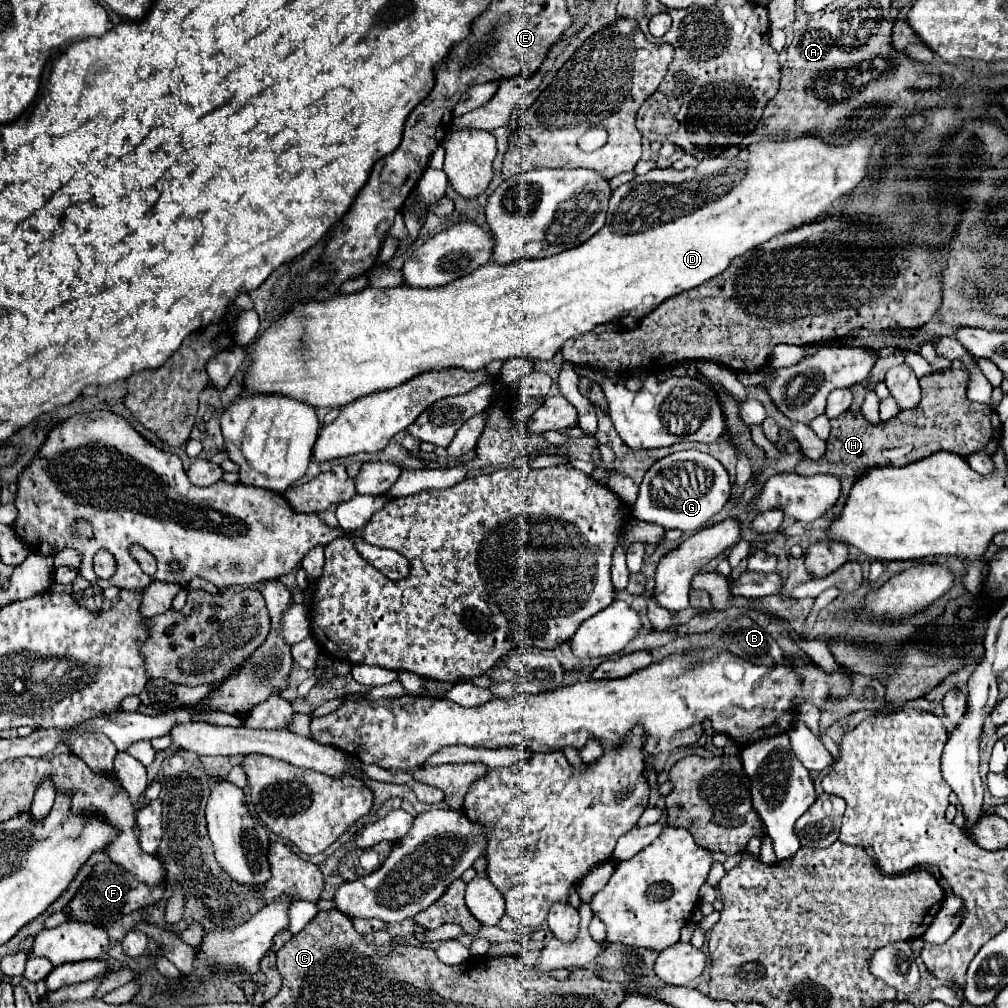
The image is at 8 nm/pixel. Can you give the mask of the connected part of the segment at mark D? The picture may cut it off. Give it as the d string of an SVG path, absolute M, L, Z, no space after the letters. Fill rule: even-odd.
M802 135L796 139L784 139L784 141L774 141L774 139L764 139L760 143L750 145L748 149L740 151L734 157L708 157L702 159L698 163L698 167L686 167L682 171L668 167L668 169L650 169L646 175L634 177L632 181L620 185L616 191L612 191L610 197L610 205L606 211L606 225L592 235L586 243L566 249L554 257L546 257L546 259L522 259L510 265L498 265L498 263L486 263L482 267L478 267L476 271L472 271L470 275L464 275L444 287L436 287L436 289L412 289L406 285L400 287L392 287L392 289L372 289L366 287L362 291L356 293L340 293L334 299L328 301L308 301L302 305L294 305L292 309L288 309L282 317L278 317L270 327L266 327L262 333L258 333L252 349L250 349L250 365L244 371L244 379L240 383L240 389L244 393L280 393L286 397L292 397L296 401L302 401L314 409L320 407L344 407L364 395L376 393L376 391L384 391L384 389L392 389L402 385L404 381L424 373L424 371L432 371L432 369L444 369L444 367L462 367L468 371L476 371L480 367L486 367L490 361L494 359L512 359L512 357L524 357L524 359L552 359L552 355L556 351L560 351L562 343L570 337L582 335L592 331L598 323L608 323L610 319L622 319L626 315L632 315L636 319L642 319L644 315L652 313L662 301L666 301L668 297L674 297L682 291L694 289L702 283L706 283L708 279L720 275L726 271L726 267L730 265L730 261L734 257L740 257L748 251L752 251L754 247L764 245L766 241L770 241L772 237L784 235L788 231L794 231L806 223L812 223L816 217L820 217L822 213L826 213L832 205L838 205L862 179L868 177L868 161L872 157L872 149L874 145L878 145L882 141L880 135L870 135L870 137L858 137L854 141L850 141L848 145L832 145L828 141L824 141L822 137L816 135Z

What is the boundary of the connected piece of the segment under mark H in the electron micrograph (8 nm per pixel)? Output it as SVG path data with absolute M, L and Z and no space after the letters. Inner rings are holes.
M936 371L920 379L922 401L912 411L900 411L896 417L888 421L880 421L872 425L860 411L846 411L838 419L832 419L832 431L826 441L826 453L820 459L802 457L796 465L798 475L812 473L830 473L840 479L842 493L836 505L830 509L832 515L838 515L842 505L846 503L850 485L854 477L872 465L908 465L920 461L936 451L948 449L958 453L962 459L968 459L972 453L984 451L994 455L1002 441L1002 423L992 411L992 407L984 403L974 403L966 395L966 371Z

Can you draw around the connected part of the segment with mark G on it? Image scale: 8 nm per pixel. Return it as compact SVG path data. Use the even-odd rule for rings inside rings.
M678 451L656 461L640 485L638 501L632 507L632 515L640 521L660 525L664 529L680 529L682 533L694 533L702 529L714 515L722 511L730 499L730 477L726 469L708 453Z

